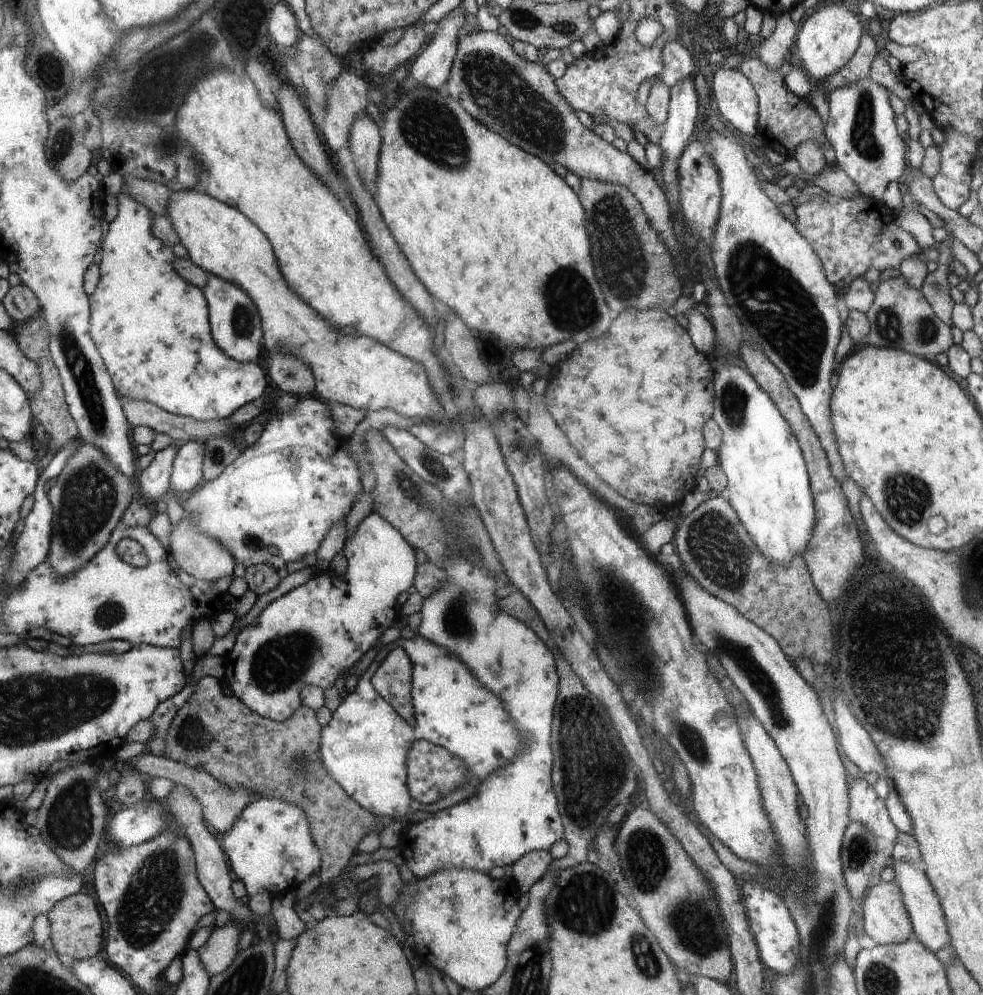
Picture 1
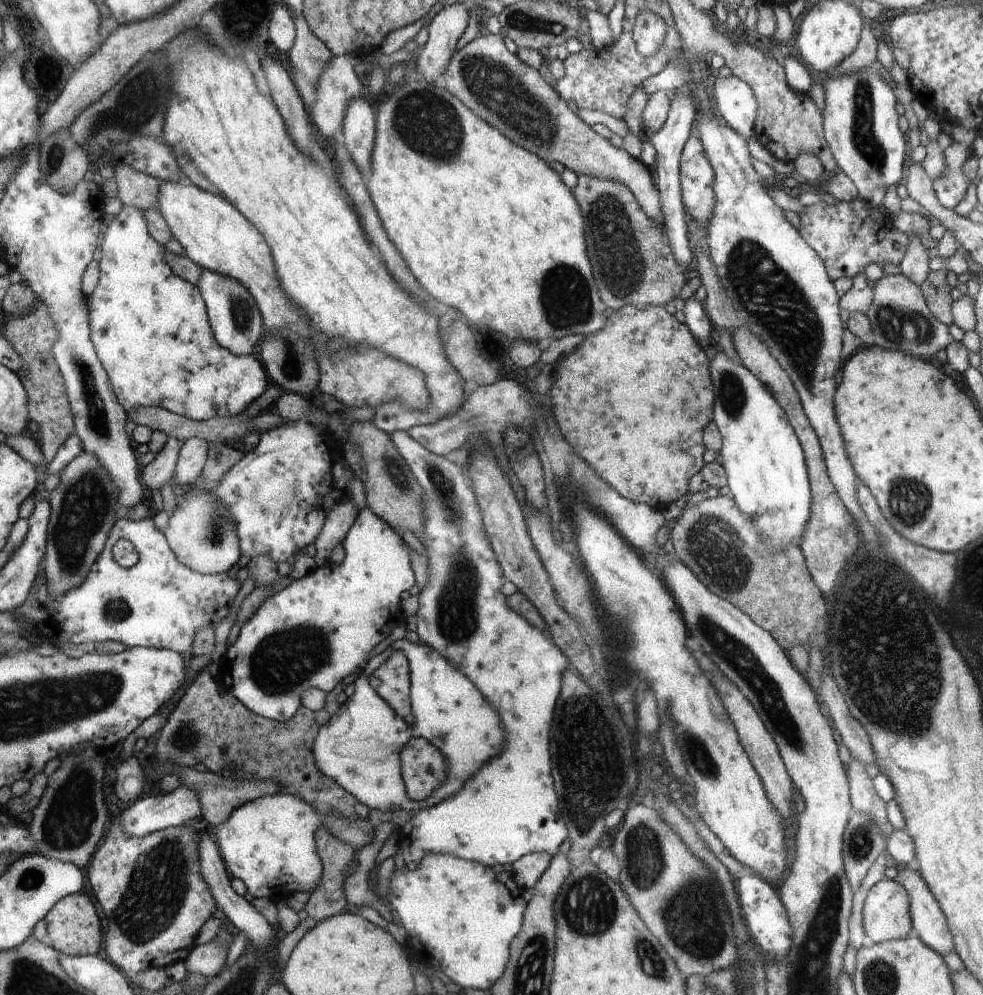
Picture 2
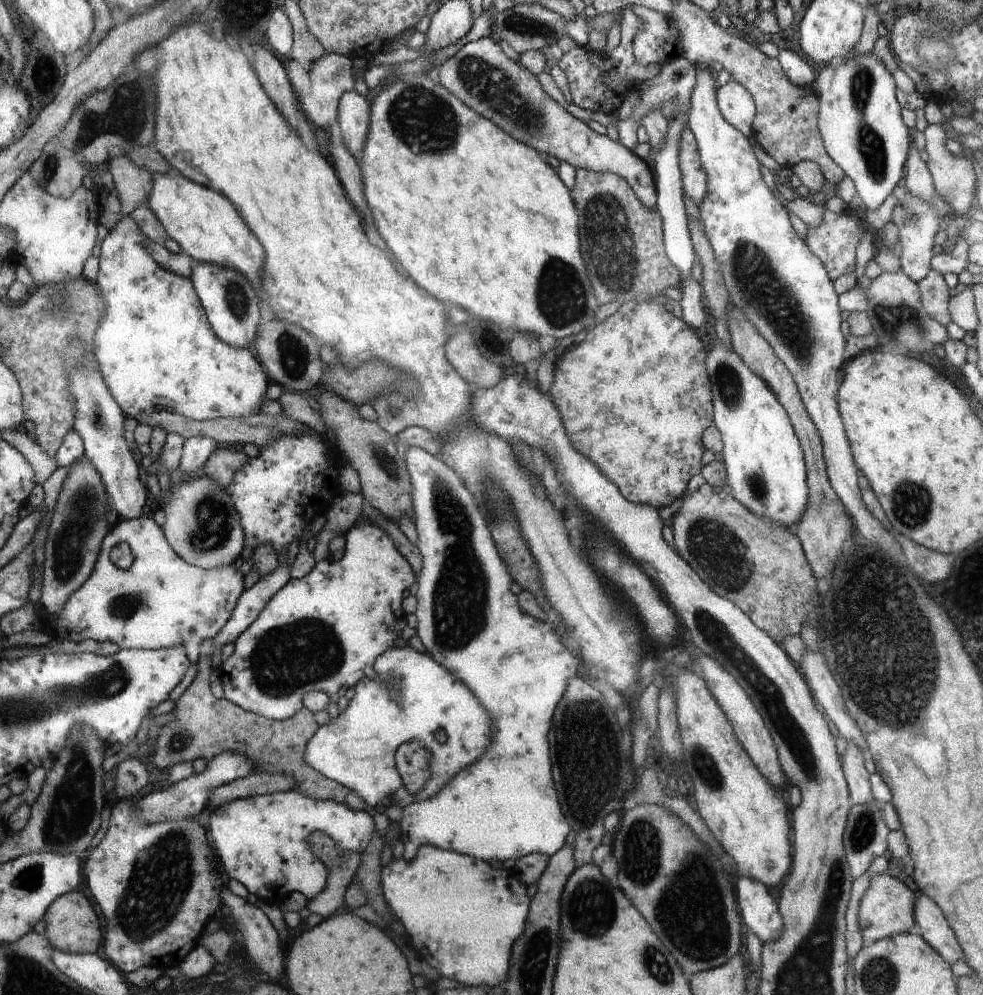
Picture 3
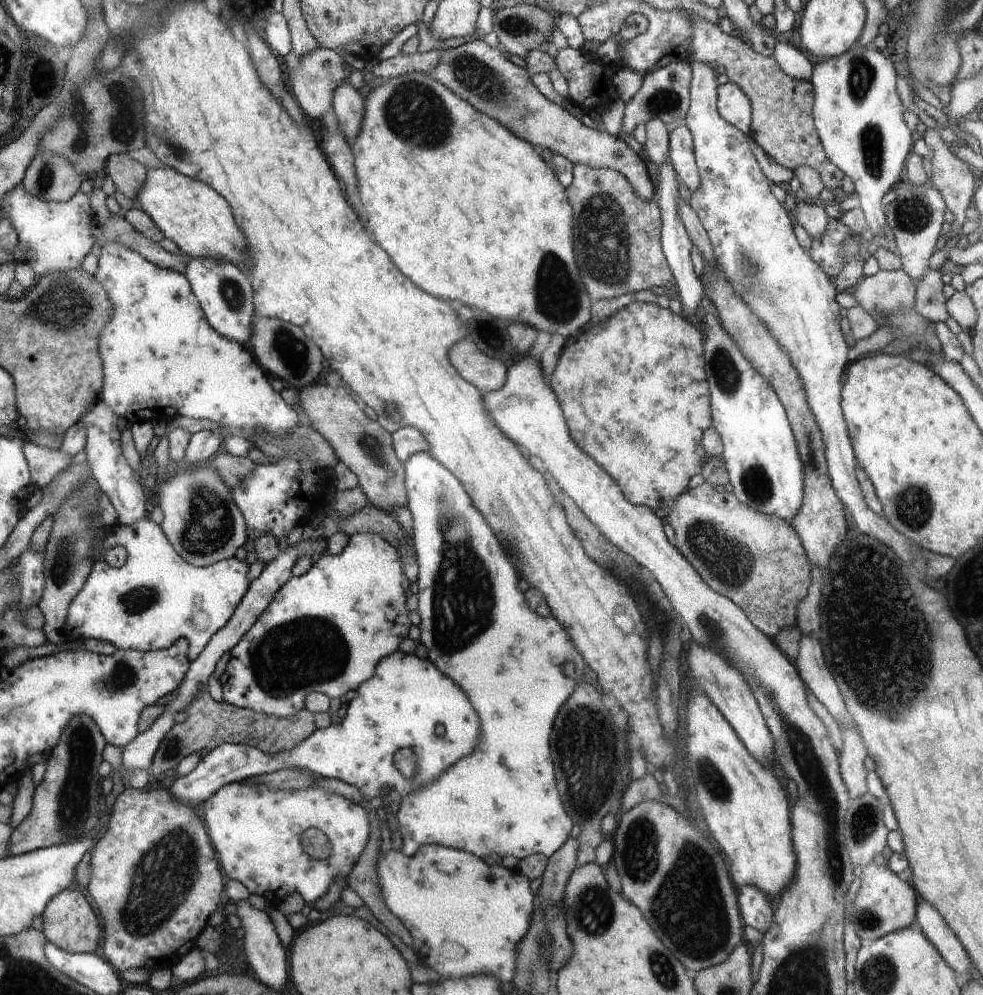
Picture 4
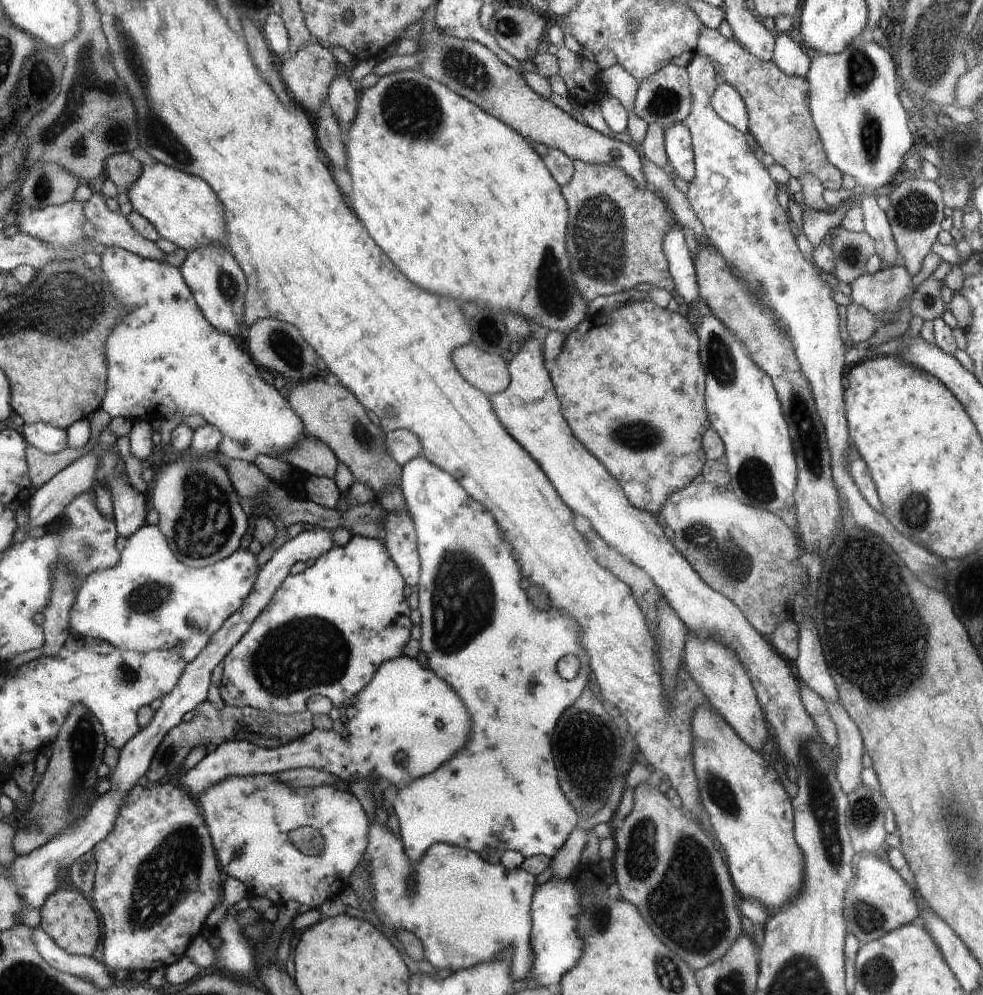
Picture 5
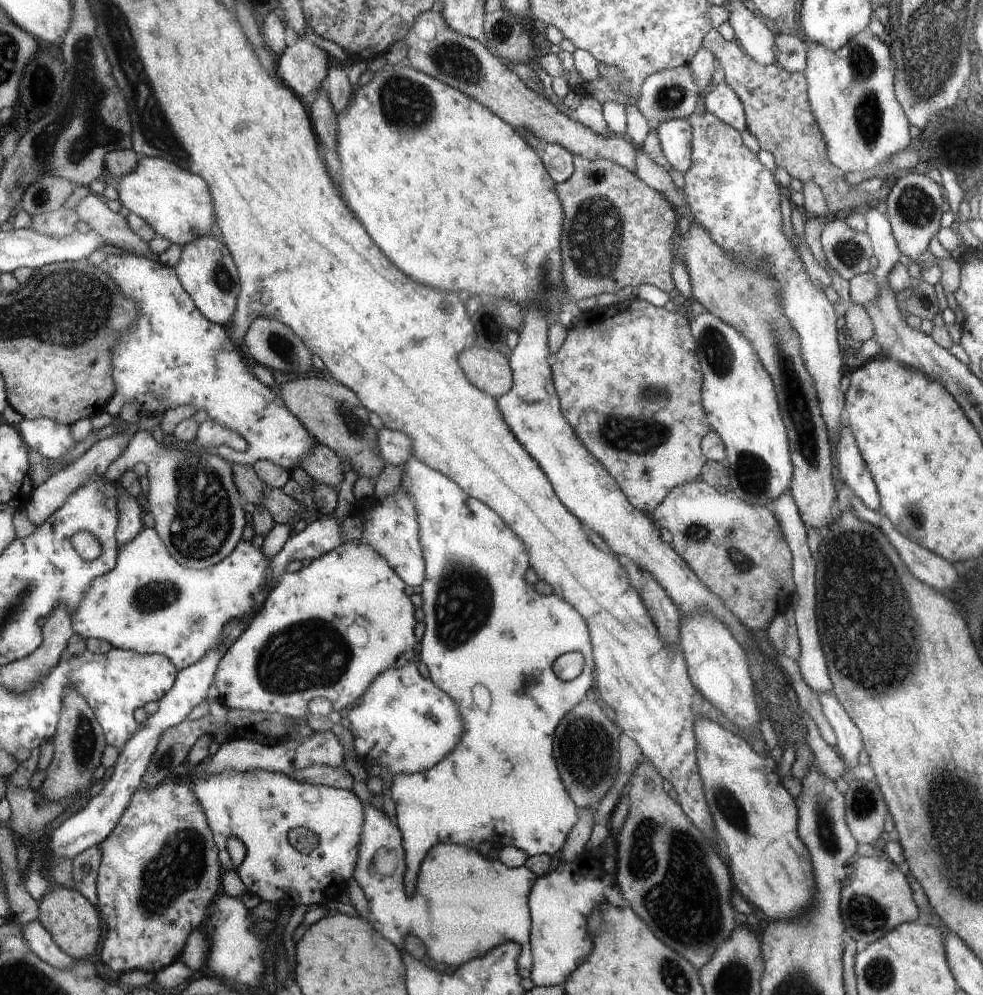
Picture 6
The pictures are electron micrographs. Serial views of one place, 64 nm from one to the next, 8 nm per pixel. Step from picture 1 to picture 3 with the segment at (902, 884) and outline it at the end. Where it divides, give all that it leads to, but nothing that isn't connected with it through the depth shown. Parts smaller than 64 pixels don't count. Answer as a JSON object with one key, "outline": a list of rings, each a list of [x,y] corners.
{"outline":[[[912,880],[908,883],[915,891],[914,894],[914,922],[915,930],[945,961],[950,964],[963,960],[962,950],[950,928],[944,914],[936,902],[930,900],[915,888]]]}

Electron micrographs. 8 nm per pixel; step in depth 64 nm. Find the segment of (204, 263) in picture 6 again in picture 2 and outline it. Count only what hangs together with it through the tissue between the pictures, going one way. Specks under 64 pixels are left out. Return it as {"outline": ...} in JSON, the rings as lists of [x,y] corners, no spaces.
{"outline":[[[202,268],[196,288],[204,300],[209,324],[217,344],[236,356],[253,355],[254,347],[263,337],[263,320],[250,291],[240,282],[236,282],[235,278],[228,278],[205,268]]]}

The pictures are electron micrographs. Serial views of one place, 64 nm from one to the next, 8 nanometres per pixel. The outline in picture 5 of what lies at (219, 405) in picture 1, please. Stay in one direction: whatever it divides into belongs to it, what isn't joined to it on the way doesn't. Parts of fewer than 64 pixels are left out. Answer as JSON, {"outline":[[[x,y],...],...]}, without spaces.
{"outline":[[[108,246],[101,254],[101,265],[98,267],[98,270],[100,274],[104,274],[104,282],[108,282],[108,288],[112,290],[114,298],[118,300],[118,304],[128,306],[128,310],[130,310],[130,314],[124,318],[124,322],[118,324],[116,330],[112,334],[108,334],[108,340],[104,342],[104,356],[106,356],[106,366],[108,367],[106,378],[106,386],[108,388],[106,388],[101,409],[106,414],[110,414],[111,417],[124,416],[126,420],[131,420],[132,418],[134,421],[151,421],[152,417],[163,418],[167,414],[174,414],[176,412],[182,413],[185,417],[192,414],[200,415],[206,419],[208,424],[214,425],[222,433],[218,453],[232,460],[244,460],[252,463],[254,462],[254,458],[260,456],[260,454],[266,454],[266,456],[278,459],[280,452],[288,452],[292,446],[298,444],[298,440],[302,440],[302,436],[306,432],[300,417],[290,408],[290,405],[280,394],[280,391],[274,385],[266,383],[264,378],[262,378],[262,370],[248,354],[240,350],[240,341],[232,338],[232,336],[228,336],[228,334],[224,334],[224,332],[220,332],[220,330],[216,330],[206,320],[196,300],[194,300],[191,290],[188,290],[188,286],[186,286],[179,268],[167,263],[162,264],[155,260],[148,260],[123,248]]]}

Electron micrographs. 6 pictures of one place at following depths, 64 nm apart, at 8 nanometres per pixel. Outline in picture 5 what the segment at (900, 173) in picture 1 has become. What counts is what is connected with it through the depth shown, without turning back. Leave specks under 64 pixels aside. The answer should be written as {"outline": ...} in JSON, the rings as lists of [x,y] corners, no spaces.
{"outline":[[[865,35],[858,36],[857,40],[840,54],[822,54],[813,51],[809,53],[811,63],[806,80],[810,84],[809,104],[812,120],[830,164],[843,174],[854,178],[855,186],[864,187],[857,204],[862,208],[865,232],[874,240],[875,253],[882,261],[881,270],[887,270],[892,264],[896,264],[899,252],[888,217],[876,202],[877,190],[889,184],[898,171],[904,170],[902,158],[905,158],[904,154],[912,153],[915,146],[913,134],[908,129],[909,112],[904,109],[898,97],[902,82],[897,73],[896,60],[880,44]]]}

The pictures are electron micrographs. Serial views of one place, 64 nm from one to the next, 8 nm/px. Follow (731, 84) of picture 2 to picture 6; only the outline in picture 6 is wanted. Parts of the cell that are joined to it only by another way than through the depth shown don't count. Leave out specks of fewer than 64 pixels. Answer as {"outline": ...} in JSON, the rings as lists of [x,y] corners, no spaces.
{"outline":[[[725,82],[714,85],[711,91],[704,96],[706,110],[710,114],[742,133],[746,130],[746,116],[743,104],[736,96],[736,92]]]}

